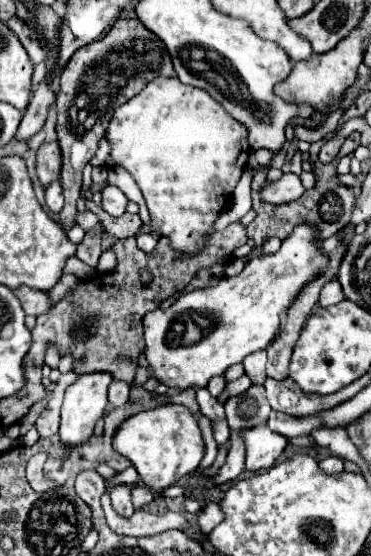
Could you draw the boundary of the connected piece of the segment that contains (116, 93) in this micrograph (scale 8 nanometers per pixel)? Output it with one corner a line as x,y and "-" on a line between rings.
118,18
116,24
110,28
110,32
96,42
90,42
82,46
80,50
74,52
66,68
62,70
60,76
60,90
56,96
56,108
58,108
58,122
56,122
56,132
58,132
58,142
62,148
62,188
66,196
66,204
60,212
60,222
64,232
72,228
74,216
76,216
76,200
80,198
82,190
82,168
84,164
90,162
90,158
98,150
98,140
106,134
106,128
112,120
112,114
118,106
122,106
126,100
136,96
150,80
156,76
174,76
172,60
164,48
164,44
136,18

